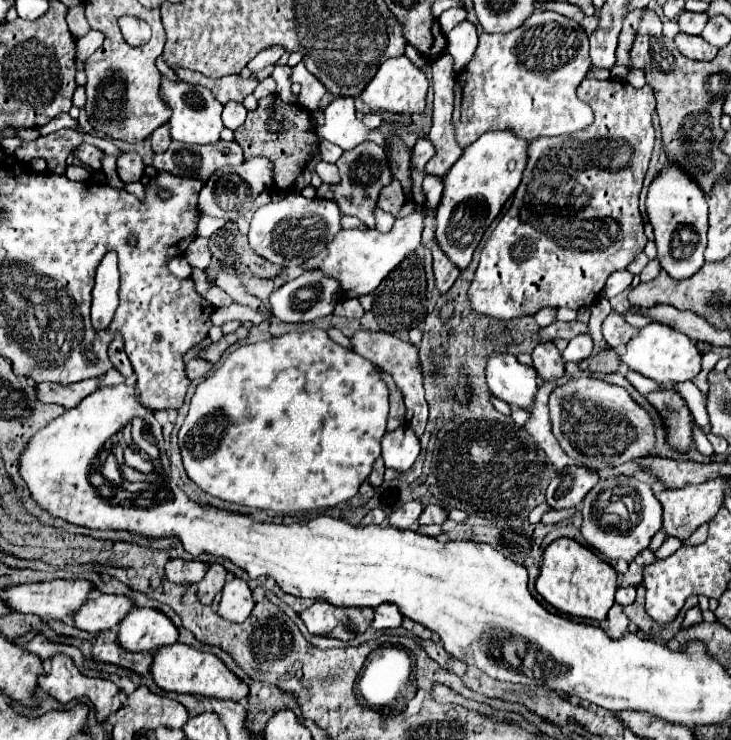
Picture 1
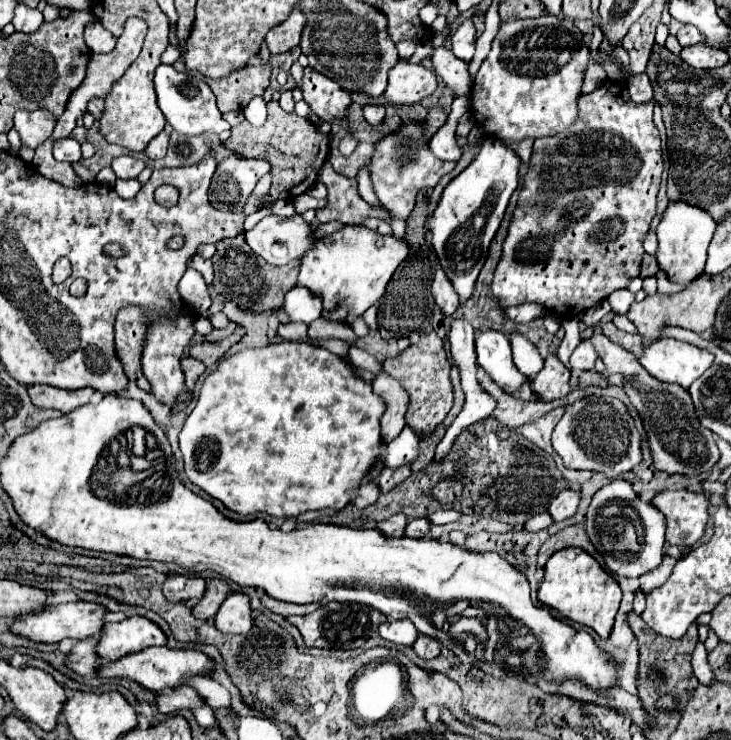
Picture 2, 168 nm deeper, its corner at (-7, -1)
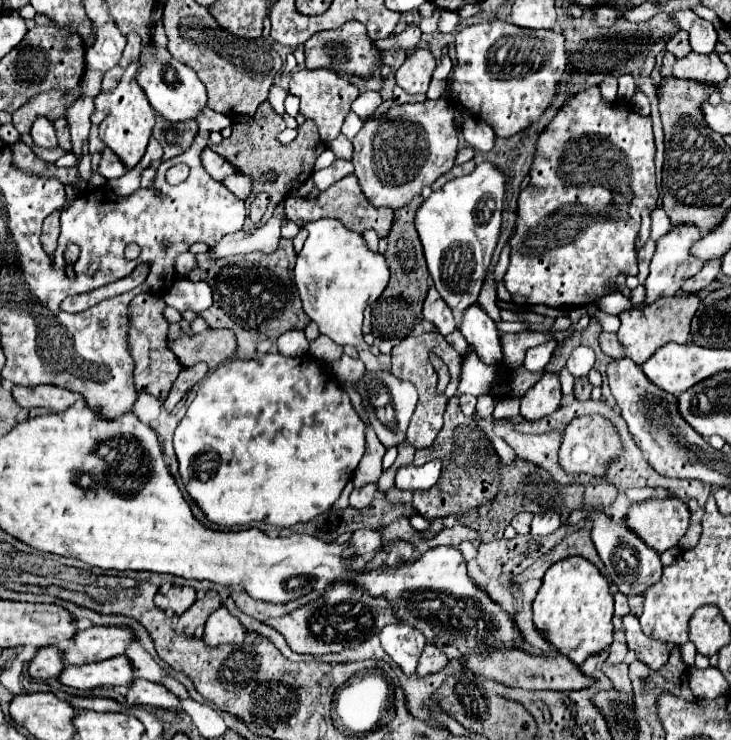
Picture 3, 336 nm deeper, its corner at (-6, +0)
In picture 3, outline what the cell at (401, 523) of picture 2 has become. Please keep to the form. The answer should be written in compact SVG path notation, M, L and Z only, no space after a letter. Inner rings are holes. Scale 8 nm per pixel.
M358 529L350 539L350 549L354 549L358 555L372 553L378 549L378 545L382 545L382 539L380 529Z

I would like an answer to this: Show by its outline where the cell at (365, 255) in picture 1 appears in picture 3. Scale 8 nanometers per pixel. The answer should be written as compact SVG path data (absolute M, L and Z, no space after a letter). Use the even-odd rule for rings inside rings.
M318 219L318 221L304 223L303 228L310 235L304 243L304 249L298 253L298 261L294 267L294 281L304 305L304 313L312 321L316 321L322 335L328 335L334 343L340 343L340 345L354 345L360 351L360 359L366 363L366 367L378 369L378 359L370 353L368 343L362 337L362 313L370 303L374 303L382 295L382 291L388 285L390 269L384 255L370 251L364 237L344 227L338 219Z

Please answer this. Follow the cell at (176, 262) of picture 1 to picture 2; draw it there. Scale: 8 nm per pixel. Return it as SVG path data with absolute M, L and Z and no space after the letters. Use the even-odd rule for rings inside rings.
M187 270L179 282L179 296L183 298L183 304L193 310L195 314L205 314L211 306L209 286L205 284L203 276L197 270Z

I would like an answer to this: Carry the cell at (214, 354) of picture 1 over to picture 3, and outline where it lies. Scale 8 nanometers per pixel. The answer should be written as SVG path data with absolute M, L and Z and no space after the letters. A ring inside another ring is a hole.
M210 329L192 337L182 333L176 341L170 341L170 349L184 367L192 367L200 361L216 367L234 355L236 335L230 329Z

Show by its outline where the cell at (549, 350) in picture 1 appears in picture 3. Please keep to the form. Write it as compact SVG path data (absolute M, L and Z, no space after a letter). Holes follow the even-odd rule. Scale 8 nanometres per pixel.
M544 371L540 381L534 387L530 387L522 397L520 415L530 421L542 419L560 407L560 399L562 399L562 391L560 391L558 375L552 371Z

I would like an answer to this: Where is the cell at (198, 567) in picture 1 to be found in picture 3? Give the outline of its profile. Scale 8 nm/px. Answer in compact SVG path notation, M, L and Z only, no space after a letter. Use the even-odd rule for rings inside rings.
M172 585L166 593L158 591L154 597L154 603L160 609L174 611L176 615L182 615L194 601L196 601L196 591L192 587L180 587L180 585Z

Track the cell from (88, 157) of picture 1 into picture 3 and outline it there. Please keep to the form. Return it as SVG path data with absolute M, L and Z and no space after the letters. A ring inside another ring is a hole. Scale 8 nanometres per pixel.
M38 117L38 121L32 125L32 139L38 147L44 147L44 149L58 147L54 125L50 121L46 121L44 117Z

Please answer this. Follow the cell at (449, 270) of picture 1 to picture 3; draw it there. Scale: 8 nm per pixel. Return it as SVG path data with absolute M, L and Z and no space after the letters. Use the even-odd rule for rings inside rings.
M430 287L428 297L426 297L426 301L424 301L424 311L422 311L422 315L424 315L424 319L432 321L442 335L452 333L454 327L456 327L450 307L442 301L440 293L436 291L436 287Z

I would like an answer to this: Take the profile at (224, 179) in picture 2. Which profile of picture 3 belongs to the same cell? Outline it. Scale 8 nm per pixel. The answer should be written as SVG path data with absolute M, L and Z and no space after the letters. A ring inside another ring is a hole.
M204 149L204 153L202 153L202 165L208 171L208 175L212 179L216 179L218 183L222 183L230 175L238 175L238 169L234 169L234 165L230 165L222 155L214 153L212 149Z

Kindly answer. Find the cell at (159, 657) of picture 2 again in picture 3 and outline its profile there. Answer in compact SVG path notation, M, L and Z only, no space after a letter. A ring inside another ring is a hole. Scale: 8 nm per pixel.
M118 655L106 661L90 663L90 665L68 665L60 681L64 685L76 687L76 689L94 689L104 685L132 685L134 683L134 665L128 661L126 655Z

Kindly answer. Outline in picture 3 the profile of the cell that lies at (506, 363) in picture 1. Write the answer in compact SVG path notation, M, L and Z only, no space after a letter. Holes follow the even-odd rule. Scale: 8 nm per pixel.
M472 305L464 313L464 321L460 325L462 335L466 337L468 345L484 363L502 363L502 343L496 329L496 323L482 311L480 305Z

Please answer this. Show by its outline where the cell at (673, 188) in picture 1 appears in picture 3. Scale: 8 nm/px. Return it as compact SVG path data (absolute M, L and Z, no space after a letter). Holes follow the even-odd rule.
M682 223L682 225L674 225L664 237L660 237L656 241L656 253L654 253L652 263L650 263L650 275L648 275L646 283L644 283L644 287L646 287L646 303L656 301L658 297L676 295L680 291L680 287L684 285L684 281L694 277L702 269L702 261L692 255L694 243L698 243L702 237L704 237L704 233L696 225Z

